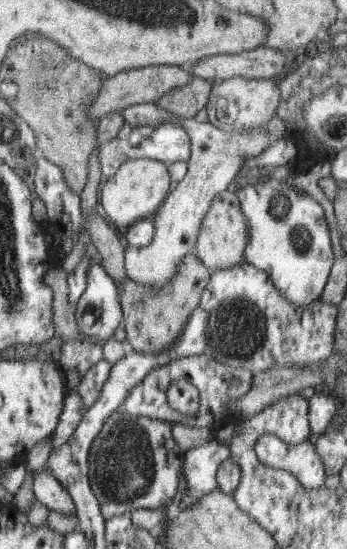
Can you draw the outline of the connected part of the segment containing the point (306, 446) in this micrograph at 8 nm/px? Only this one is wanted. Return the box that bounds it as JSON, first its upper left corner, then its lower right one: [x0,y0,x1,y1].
[257,434,328,489]

